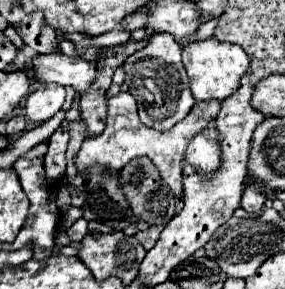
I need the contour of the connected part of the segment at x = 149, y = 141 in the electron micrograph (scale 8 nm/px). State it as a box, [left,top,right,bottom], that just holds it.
[75,92,219,196]

